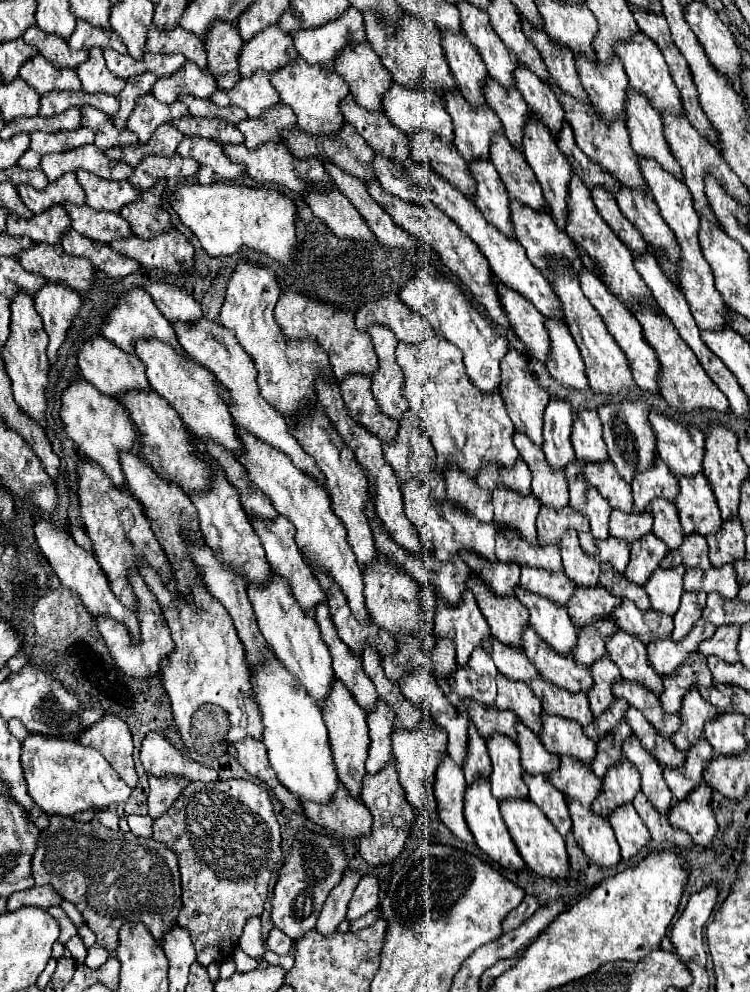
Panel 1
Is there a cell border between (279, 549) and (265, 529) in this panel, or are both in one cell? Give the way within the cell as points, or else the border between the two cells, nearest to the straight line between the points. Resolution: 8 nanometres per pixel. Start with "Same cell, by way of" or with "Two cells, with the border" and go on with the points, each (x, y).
Same cell, by way of (270, 539)

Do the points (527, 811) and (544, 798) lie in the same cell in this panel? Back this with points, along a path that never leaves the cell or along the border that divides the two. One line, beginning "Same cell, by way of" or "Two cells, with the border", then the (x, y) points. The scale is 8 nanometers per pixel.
Two cells, with the border (528, 797), (545, 813), (545, 816), (555, 826), (557, 832), (564, 837)

